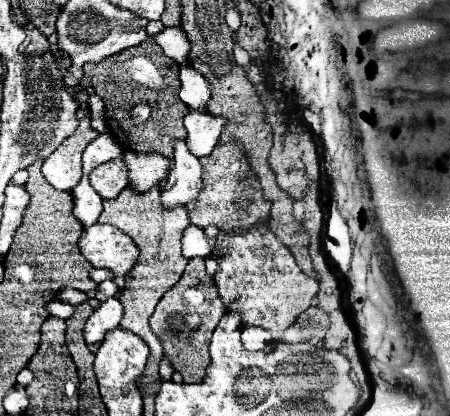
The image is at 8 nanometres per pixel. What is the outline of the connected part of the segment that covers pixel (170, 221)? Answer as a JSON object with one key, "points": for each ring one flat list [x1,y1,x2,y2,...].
{"points":[[154,184,152,192,134,192,134,188,128,186,126,190,120,192,118,198,104,200,104,212,98,218,98,222,102,222,102,224,112,224,112,226,120,228,124,234,128,234,130,238,134,238,136,246,140,248,140,260,138,260,136,268,130,272,130,276,126,276,126,286,124,286,124,292,120,296,120,302,124,304,124,318,122,318,120,326,126,328,126,330,130,330,130,332,134,332,134,334,138,334,150,346,150,358,148,358,148,362,154,362,154,372,158,372,158,364,162,360,164,350,162,350,160,340,150,330,148,318,152,316,152,312,154,312,156,304,160,302,160,298,164,296,164,292,170,290,182,278,182,272,184,272,184,268,188,264,188,258,182,256,182,232,192,224,188,208,182,206,182,204,174,206,172,210,164,208,162,202,160,202,160,192,162,192,162,184]]}

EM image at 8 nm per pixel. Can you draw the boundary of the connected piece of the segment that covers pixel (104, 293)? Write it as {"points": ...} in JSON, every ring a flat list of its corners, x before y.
{"points":[[104,280,104,282,100,282,98,288,96,288,96,300,98,300,98,302,106,302,108,298,116,296,116,292,118,292,116,282,114,282,114,280]]}

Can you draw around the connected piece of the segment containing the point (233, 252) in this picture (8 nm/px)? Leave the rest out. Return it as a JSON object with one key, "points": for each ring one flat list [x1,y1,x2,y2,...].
{"points":[[270,220,258,222,240,234,220,232,220,238,226,252,218,250,210,256,218,258,214,282,226,310,238,310,244,314,248,326,260,326,278,336,312,306,312,300,318,294,318,280,306,276,298,268,288,248,270,232]]}

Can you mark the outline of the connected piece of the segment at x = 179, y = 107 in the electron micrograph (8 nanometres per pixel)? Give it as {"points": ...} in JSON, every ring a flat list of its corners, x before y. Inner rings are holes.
{"points":[[150,38,142,42,140,46,128,48,120,54,114,54,98,64,86,64,84,76,80,80,82,88,94,90,104,104,108,112,108,130,110,134,120,142,122,148,128,148,132,152,158,152,166,158,174,158,174,140,186,138,186,128,182,124,186,112,190,108,180,100,180,80,178,80,178,64,168,58,162,48],[138,104,146,104,150,108,150,116,144,122,138,122,134,118,134,108]]}

